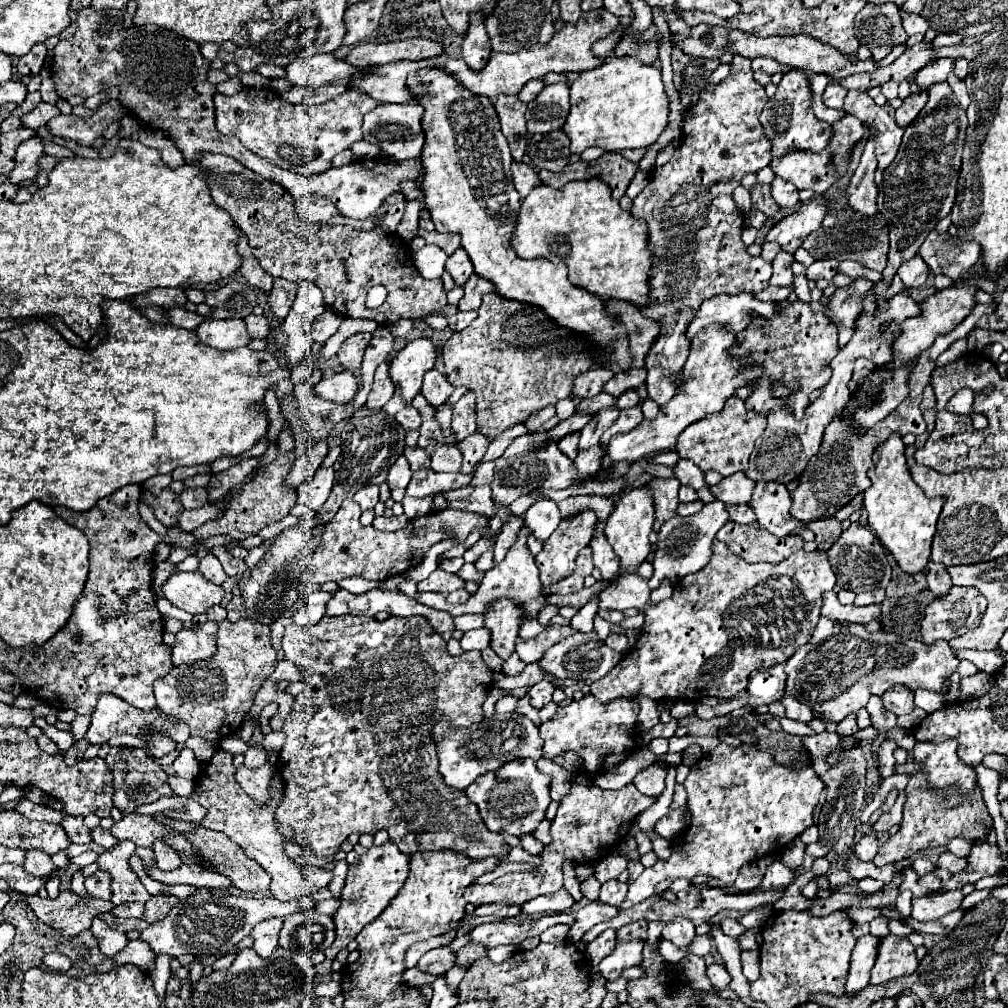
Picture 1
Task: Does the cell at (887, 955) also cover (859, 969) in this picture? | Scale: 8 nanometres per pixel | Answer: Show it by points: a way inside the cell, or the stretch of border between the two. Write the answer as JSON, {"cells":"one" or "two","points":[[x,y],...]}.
{"cells":"two","points":[[871,983],[871,971],[878,957],[878,950],[879,947],[881,947],[882,937]]}

